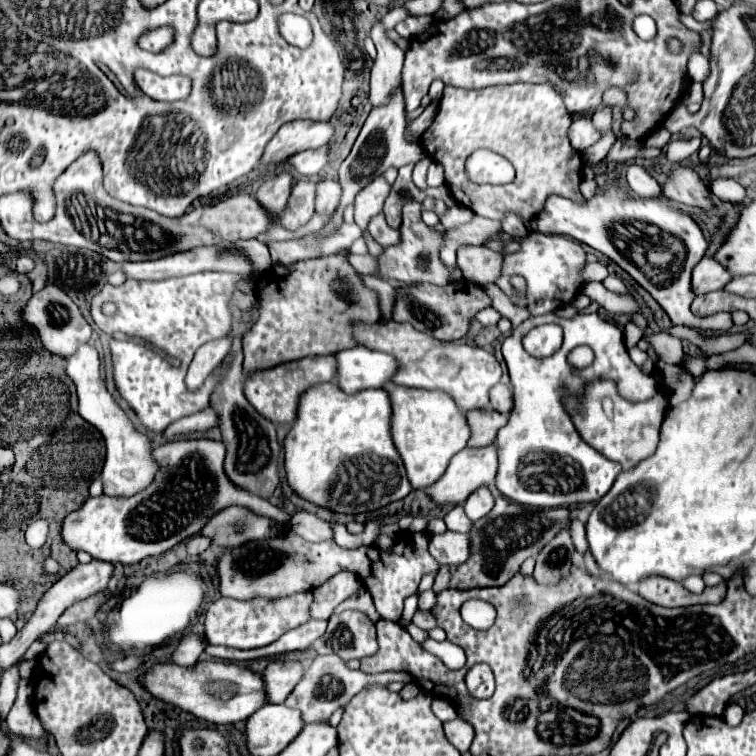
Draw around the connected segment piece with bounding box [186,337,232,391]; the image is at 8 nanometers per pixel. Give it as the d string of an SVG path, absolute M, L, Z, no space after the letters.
M224 337L224 339L208 341L206 345L202 345L196 351L196 355L188 367L188 375L186 375L186 387L190 391L196 391L202 387L204 379L212 373L212 367L216 367L220 363L220 359L226 357L226 353L230 351L230 345L232 345L232 339Z

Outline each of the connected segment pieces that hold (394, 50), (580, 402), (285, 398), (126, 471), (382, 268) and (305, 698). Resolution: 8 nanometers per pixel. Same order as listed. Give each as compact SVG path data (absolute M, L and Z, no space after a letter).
M380 21L372 25L370 37L376 45L376 61L372 65L372 77L370 77L370 95L368 101L372 109L382 107L390 101L392 93L400 85L400 71L404 63L404 51L386 37L386 31Z
M608 379L594 381L592 385L588 385L582 399L566 395L566 407L572 413L574 423L580 431L580 435L584 437L584 441L590 443L606 459L620 463L622 471L636 467L636 463L640 463L642 459L650 457L656 451L660 425L664 421L664 413L666 413L668 405L670 405L668 391L664 395L664 401L666 403L658 403L658 399L648 399L648 401L640 401L640 403L630 403L616 393L616 389L612 387L612 381L608 381Z
M306 357L306 359L280 363L272 369L252 371L244 381L244 397L264 419L270 419L274 425L292 423L296 419L296 407L300 395L312 385L332 381L336 375L334 367L336 367L334 357Z
M90 345L78 347L74 355L66 357L66 373L70 379L74 379L76 389L78 389L80 417L92 423L102 433L104 443L106 443L106 463L100 473L102 483L104 483L104 493L110 497L130 497L130 495L136 495L138 491L144 491L152 483L156 471L160 469L160 465L152 457L152 437L150 433L142 433L134 429L130 415L108 393L106 383L100 375L98 351Z
M416 203L404 205L400 227L400 243L394 247L384 247L378 255L378 275L396 281L426 281L434 285L446 285L450 281L450 269L440 261L440 249L444 247L446 233L428 227L420 219L420 207Z
M318 655L312 665L306 669L304 677L300 679L300 683L294 687L294 691L286 697L284 705L298 709L302 713L302 721L304 723L314 723L314 721L328 721L330 715L338 709L338 707L346 707L346 703L358 693L362 691L368 684L388 684L392 682L409 683L411 676L406 672L385 672L377 675L366 675L362 671L352 671L344 665L344 661L340 661L338 655Z

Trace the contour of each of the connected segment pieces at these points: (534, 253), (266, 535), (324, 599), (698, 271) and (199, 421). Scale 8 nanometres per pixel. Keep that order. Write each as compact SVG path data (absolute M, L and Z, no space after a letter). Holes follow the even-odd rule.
M532 231L522 239L522 249L518 253L504 257L504 271L502 277L496 281L496 285L516 305L530 309L532 315L544 315L544 313L552 313L562 305L568 305L580 293L580 285L582 285L580 269L584 265L586 265L586 253L578 241L564 235L542 235ZM512 275L522 275L526 279L528 289L524 295L518 295L508 285L508 277Z
M226 507L212 515L200 529L202 537L208 537L214 545L224 549L240 547L248 541L264 541L278 537L282 533L280 525L270 519L256 515L248 507Z
M340 571L338 575L330 577L326 583L322 583L320 587L314 589L315 602L310 607L311 617L328 620L340 601L344 601L346 597L356 593L360 589L360 585L362 585L360 577L352 571Z
M706 255L692 271L692 291L694 291L694 295L718 291L730 279L732 277L728 275L728 271L724 271L724 267L720 267L720 263L716 263L712 257Z
M208 407L208 409L204 409L204 411L198 411L198 413L190 415L190 417L184 417L184 419L180 419L180 421L172 423L172 425L164 431L164 439L166 439L166 441L172 441L174 435L178 435L178 433L206 431L206 429L210 429L210 427L214 427L214 425L218 425L218 415Z

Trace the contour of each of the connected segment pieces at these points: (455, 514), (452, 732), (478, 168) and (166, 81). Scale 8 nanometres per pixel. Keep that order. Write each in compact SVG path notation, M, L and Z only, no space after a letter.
M456 505L450 513L446 513L444 521L450 531L458 531L458 533L468 533L468 527L472 525L472 521L466 517L462 505Z
M456 717L456 719L452 719L452 721L446 721L446 723L444 723L444 733L446 733L446 737L450 739L450 743L452 743L460 753L464 753L464 749L470 747L470 741L472 741L472 737L474 737L472 727L470 727L468 723L464 723L460 717Z
M478 149L466 159L466 175L472 183L482 183L482 179L508 183L508 179L514 179L514 167L502 155Z
M136 71L136 83L142 87L146 95L158 101L176 101L184 99L190 91L188 77L160 77L150 71Z

